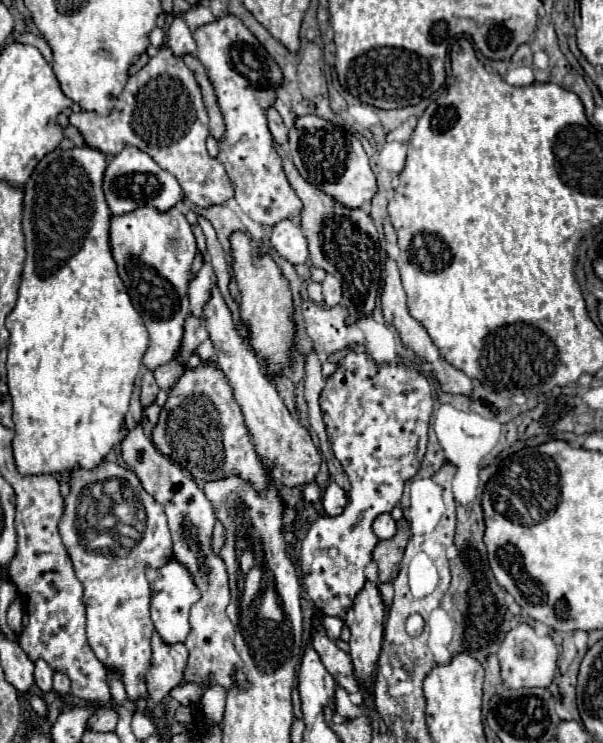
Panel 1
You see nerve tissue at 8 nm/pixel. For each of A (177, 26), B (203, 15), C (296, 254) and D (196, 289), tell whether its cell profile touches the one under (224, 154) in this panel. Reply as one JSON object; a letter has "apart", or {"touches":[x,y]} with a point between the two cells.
{"A":{"touches":[195,42]},"B":{"touches":[205,24]},"C":{"touches":[286,218]},"D":"apart"}

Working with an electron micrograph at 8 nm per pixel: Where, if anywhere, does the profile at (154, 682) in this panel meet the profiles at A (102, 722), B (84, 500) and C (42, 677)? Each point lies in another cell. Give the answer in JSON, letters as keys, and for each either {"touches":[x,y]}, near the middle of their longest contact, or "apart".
{"A":"apart","B":{"touches":[148,665]},"C":"apart"}

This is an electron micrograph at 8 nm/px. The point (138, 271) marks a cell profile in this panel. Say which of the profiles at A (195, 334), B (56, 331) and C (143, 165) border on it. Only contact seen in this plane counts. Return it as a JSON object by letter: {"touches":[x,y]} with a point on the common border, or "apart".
{"A":{"touches":[183,335]},"B":{"touches":[127,292]},"C":{"touches":[144,206]}}

